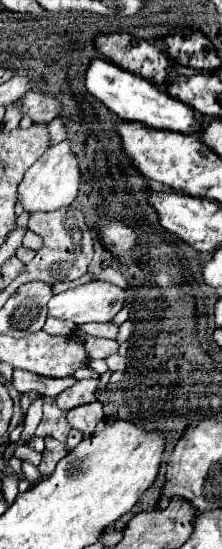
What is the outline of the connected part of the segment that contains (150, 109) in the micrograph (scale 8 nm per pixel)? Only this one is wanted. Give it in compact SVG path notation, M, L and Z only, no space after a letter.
M93 58L87 66L85 74L85 88L91 96L101 100L111 112L115 112L121 120L131 120L131 122L141 122L151 128L159 130L175 130L175 132L197 132L197 118L191 106L179 102L177 98L165 94L163 88L153 86L153 82L139 78L137 74L129 74L127 70L121 70L117 64L107 62L103 58Z

